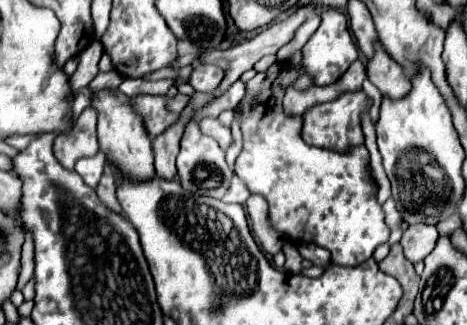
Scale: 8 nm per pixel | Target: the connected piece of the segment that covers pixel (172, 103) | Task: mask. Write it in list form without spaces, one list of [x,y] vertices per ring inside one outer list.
[[[176,94],[174,98],[168,98],[168,102],[166,102],[166,106],[168,106],[168,110],[172,110],[172,112],[176,112],[176,114],[180,114],[180,112],[184,110],[184,106],[186,106],[186,102],[188,102],[188,98],[190,98],[190,96],[184,96],[184,94]]]

